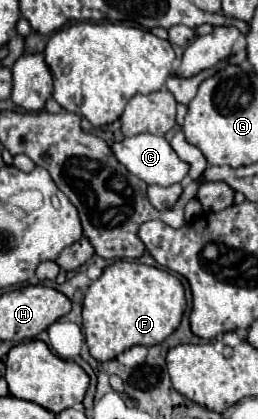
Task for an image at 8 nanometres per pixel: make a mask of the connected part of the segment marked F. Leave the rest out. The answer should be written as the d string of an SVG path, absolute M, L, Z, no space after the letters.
M134 261L108 265L84 295L82 325L90 355L110 361L134 345L162 343L180 325L184 307L184 287L172 273Z

